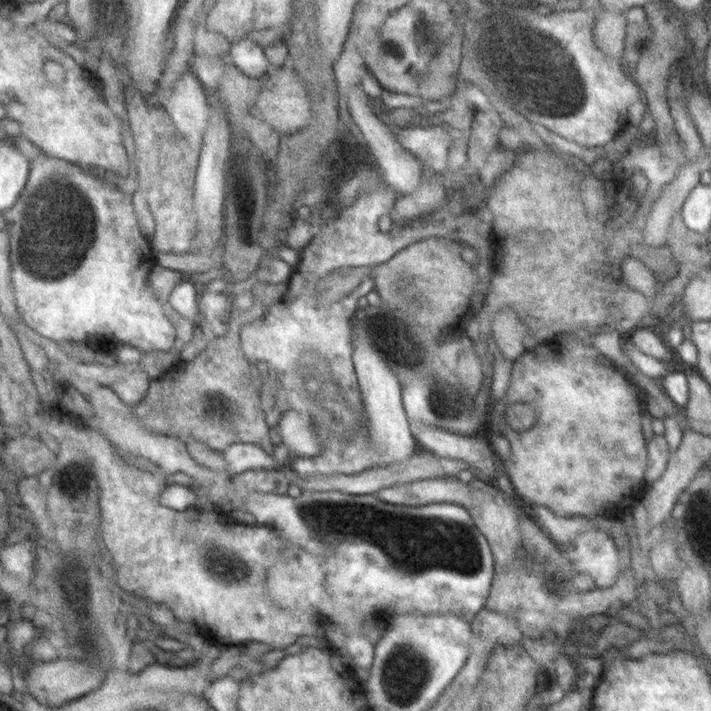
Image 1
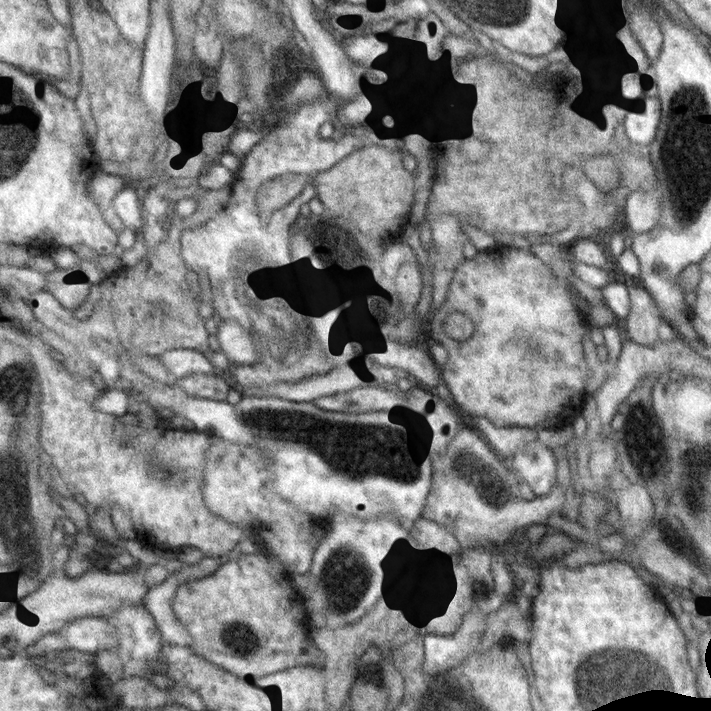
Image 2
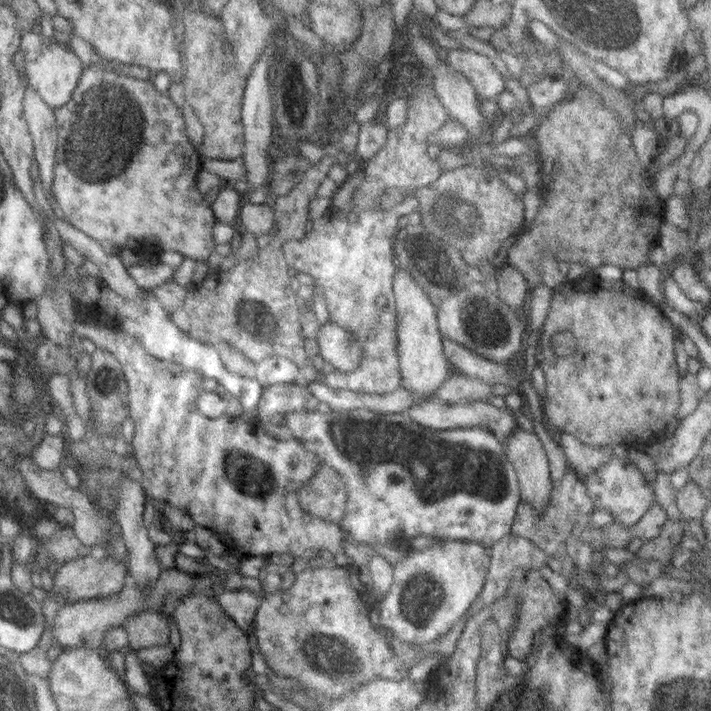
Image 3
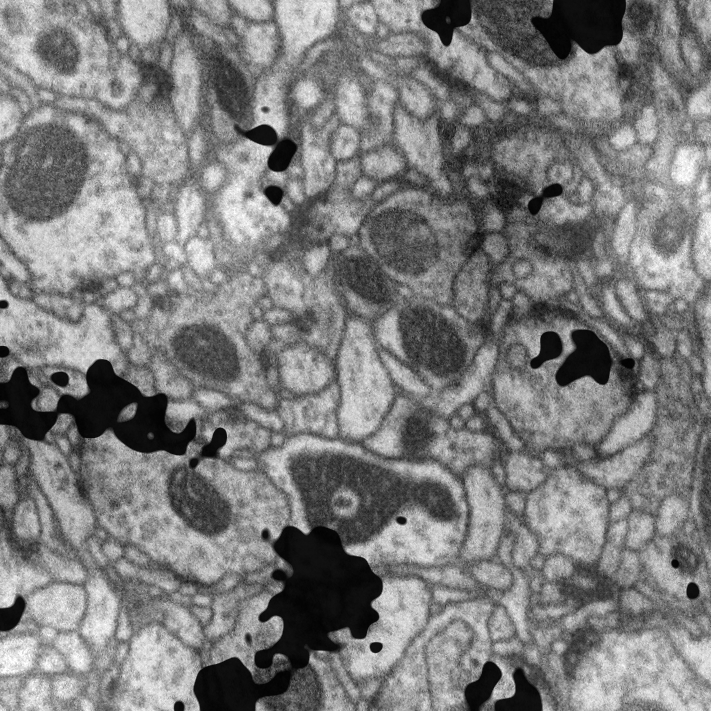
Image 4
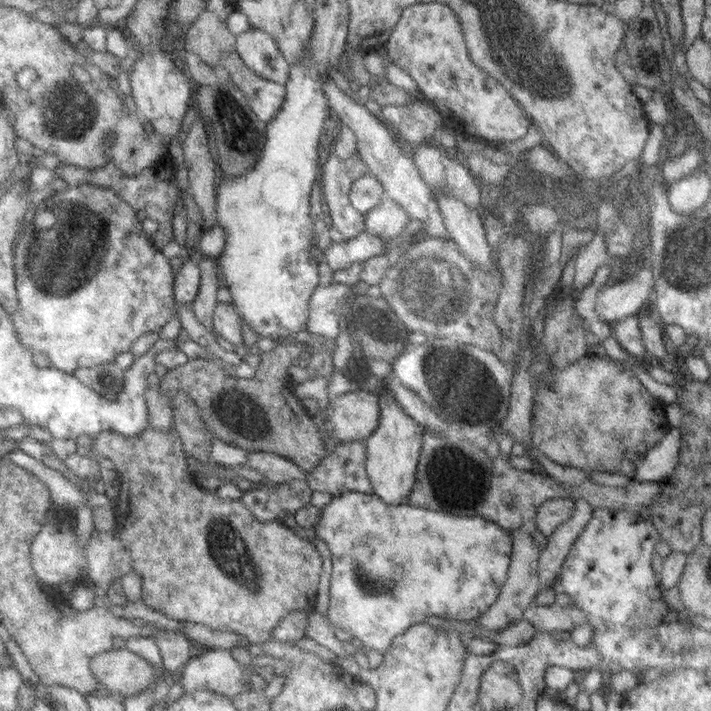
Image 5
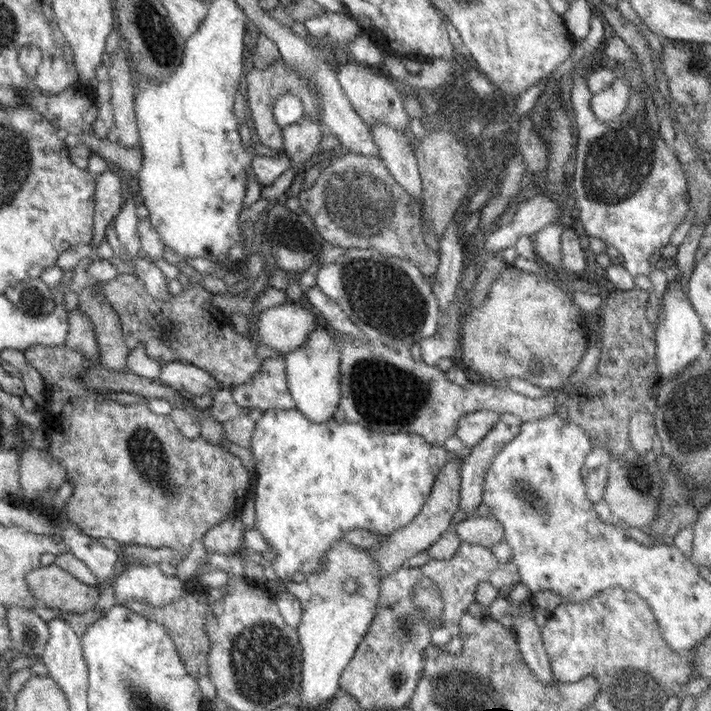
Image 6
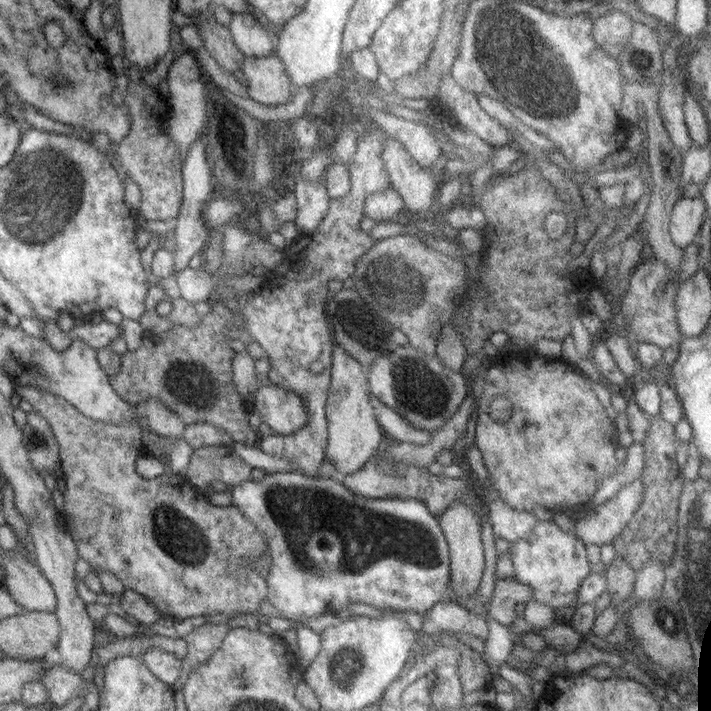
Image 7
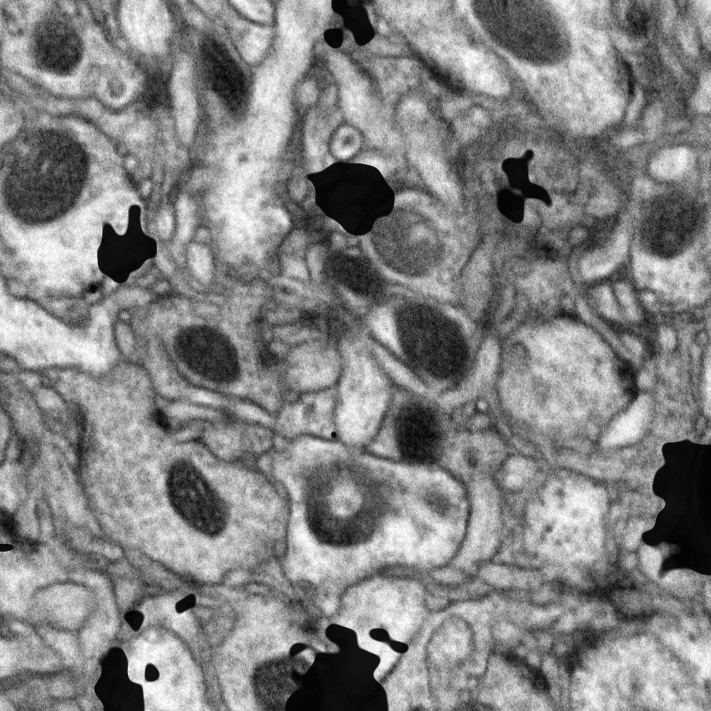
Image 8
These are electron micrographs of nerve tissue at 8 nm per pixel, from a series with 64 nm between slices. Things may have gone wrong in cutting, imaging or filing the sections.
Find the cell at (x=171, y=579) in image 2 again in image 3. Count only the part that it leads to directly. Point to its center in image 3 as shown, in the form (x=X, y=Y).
(x=241, y=604)

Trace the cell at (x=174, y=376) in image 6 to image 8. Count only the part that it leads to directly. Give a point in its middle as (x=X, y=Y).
(x=246, y=411)

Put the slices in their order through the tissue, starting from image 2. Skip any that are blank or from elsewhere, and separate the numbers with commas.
2, 1, 3, 7, 4, 8, 5, 6

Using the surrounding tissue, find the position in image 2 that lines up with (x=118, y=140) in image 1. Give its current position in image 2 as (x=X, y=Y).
(x=61, y=45)

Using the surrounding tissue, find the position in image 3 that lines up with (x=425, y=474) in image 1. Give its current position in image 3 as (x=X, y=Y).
(x=457, y=397)

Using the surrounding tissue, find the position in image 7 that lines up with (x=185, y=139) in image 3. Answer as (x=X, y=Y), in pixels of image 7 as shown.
(x=124, y=200)

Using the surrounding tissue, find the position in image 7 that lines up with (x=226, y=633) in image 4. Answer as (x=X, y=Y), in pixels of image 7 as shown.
(x=201, y=669)

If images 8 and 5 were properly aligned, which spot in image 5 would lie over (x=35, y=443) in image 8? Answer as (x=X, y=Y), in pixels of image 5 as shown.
(x=72, y=512)

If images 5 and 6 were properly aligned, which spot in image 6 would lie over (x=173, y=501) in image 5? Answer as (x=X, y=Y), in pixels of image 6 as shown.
(x=98, y=417)

